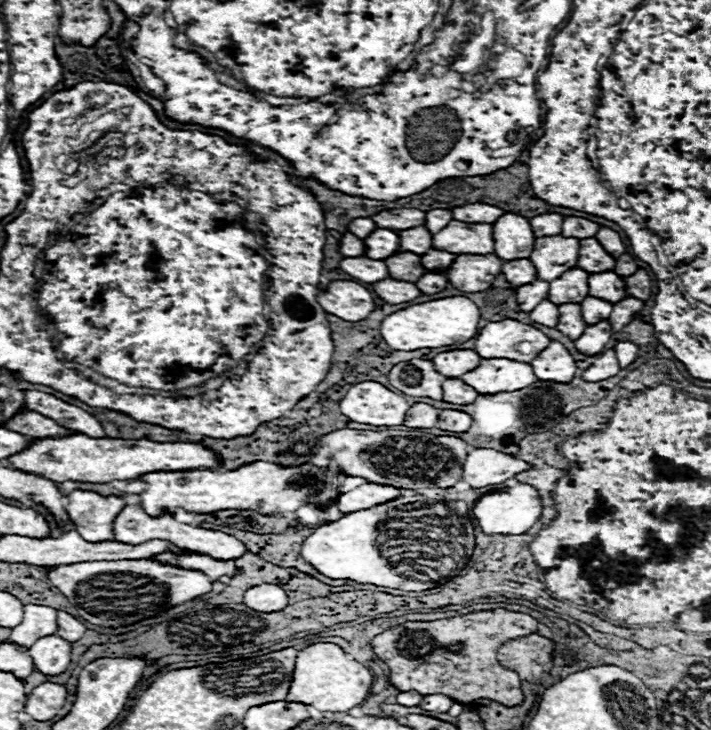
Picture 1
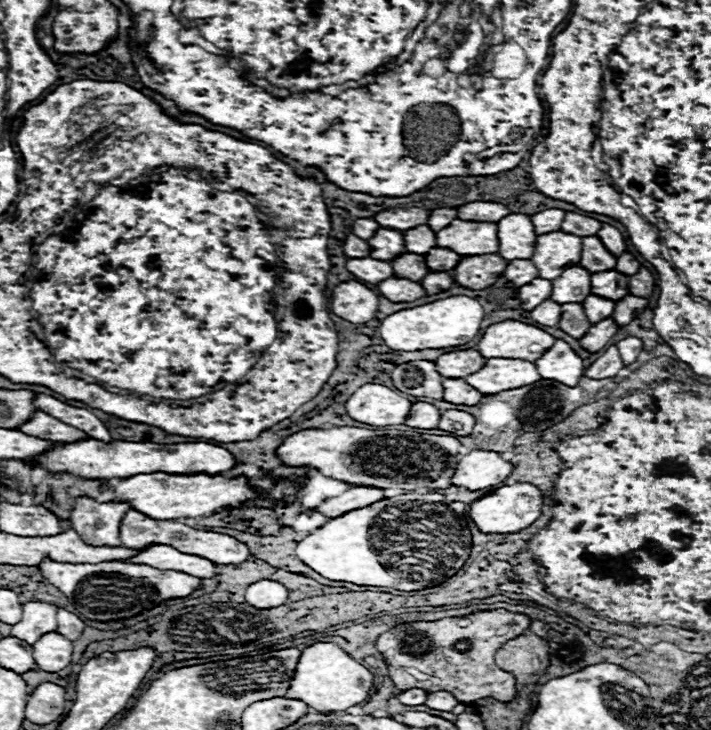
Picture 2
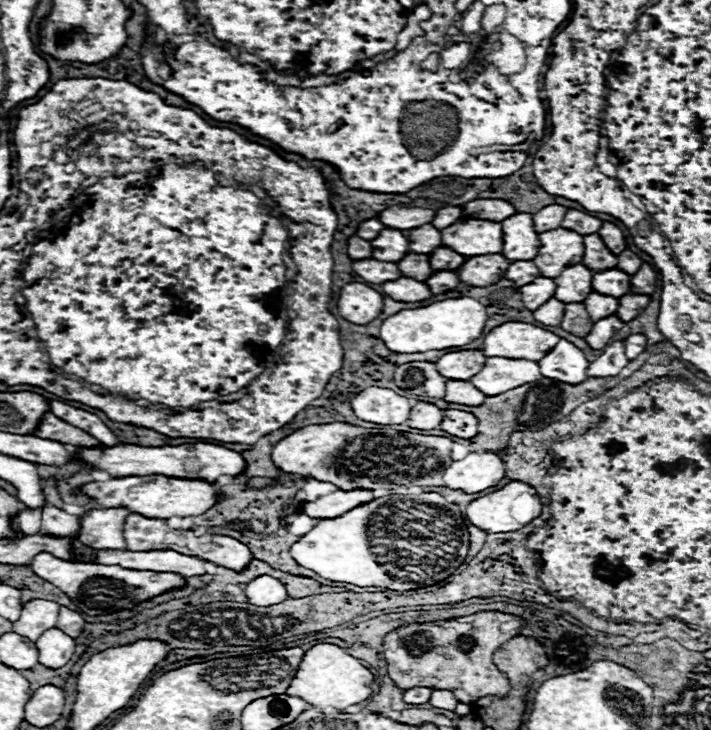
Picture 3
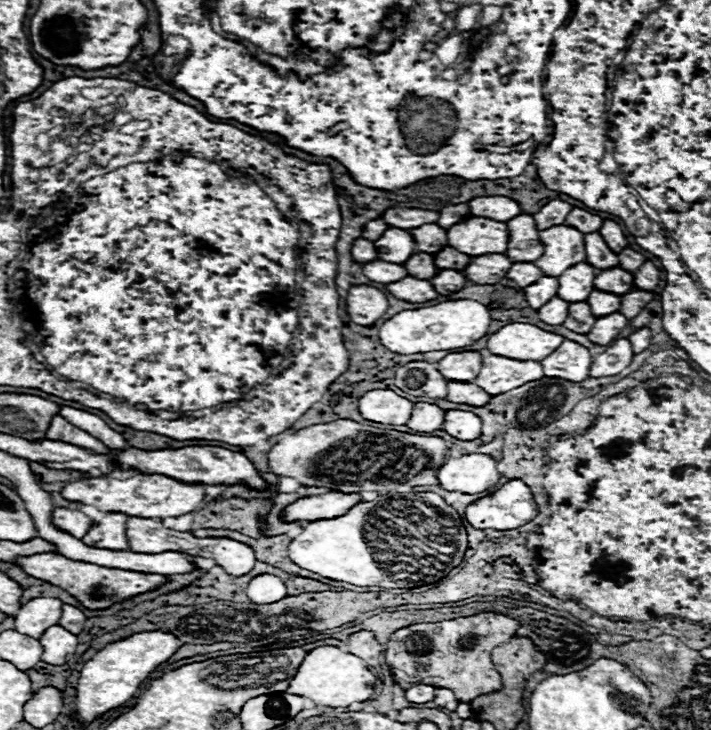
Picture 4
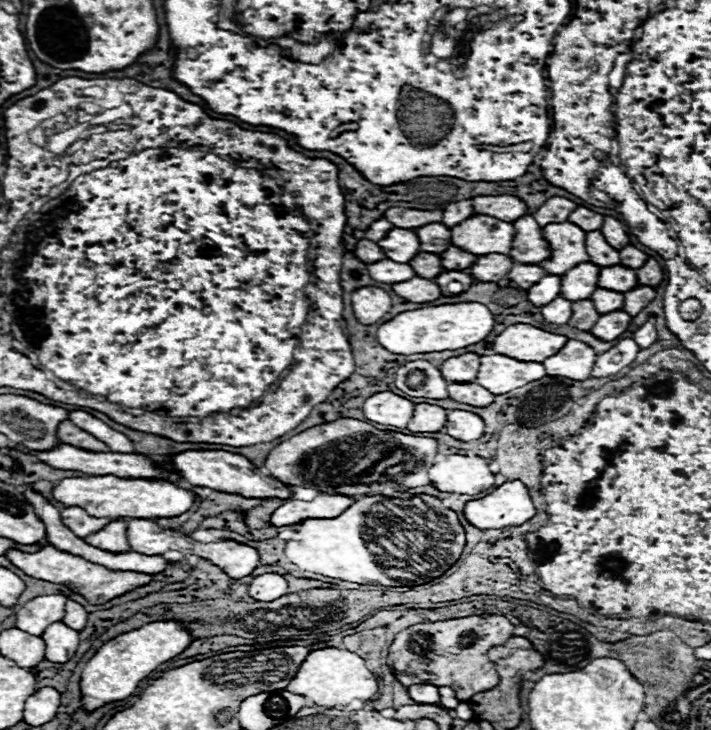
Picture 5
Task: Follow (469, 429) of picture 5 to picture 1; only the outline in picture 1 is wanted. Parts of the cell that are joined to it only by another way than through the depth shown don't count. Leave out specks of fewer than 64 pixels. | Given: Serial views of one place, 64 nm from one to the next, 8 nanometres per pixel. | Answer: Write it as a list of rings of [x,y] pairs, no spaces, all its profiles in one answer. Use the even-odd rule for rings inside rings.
[[[442,410],[436,422],[436,428],[450,432],[466,432],[470,426],[472,426],[472,418],[466,412],[458,412],[458,410]]]

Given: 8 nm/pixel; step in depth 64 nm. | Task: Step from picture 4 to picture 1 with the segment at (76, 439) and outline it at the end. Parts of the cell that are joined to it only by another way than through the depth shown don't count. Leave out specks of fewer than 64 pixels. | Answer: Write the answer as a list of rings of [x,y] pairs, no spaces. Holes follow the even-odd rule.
[[[22,412],[18,416],[14,416],[10,422],[2,424],[6,426],[8,430],[14,430],[14,432],[20,432],[24,436],[32,436],[32,438],[54,438],[54,436],[72,436],[72,434],[78,434],[74,430],[68,430],[68,428],[60,428],[58,422],[38,414],[38,412]]]

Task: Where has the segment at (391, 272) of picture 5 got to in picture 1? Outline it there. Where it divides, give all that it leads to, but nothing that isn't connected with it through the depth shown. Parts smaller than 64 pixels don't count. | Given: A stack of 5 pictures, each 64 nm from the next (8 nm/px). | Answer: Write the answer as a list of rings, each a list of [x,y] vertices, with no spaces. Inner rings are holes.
[[[358,256],[358,258],[344,258],[340,262],[340,268],[350,274],[354,280],[364,282],[364,284],[374,284],[382,278],[388,278],[388,266],[382,260],[370,260],[366,256]]]

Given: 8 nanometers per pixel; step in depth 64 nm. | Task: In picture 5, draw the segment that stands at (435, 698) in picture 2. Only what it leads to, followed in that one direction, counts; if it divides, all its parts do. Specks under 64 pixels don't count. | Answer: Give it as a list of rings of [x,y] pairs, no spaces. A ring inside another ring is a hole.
[[[442,686],[442,688],[440,688],[440,706],[448,708],[448,710],[454,710],[458,704],[460,704],[460,700],[456,698],[454,690],[448,688],[448,686]]]

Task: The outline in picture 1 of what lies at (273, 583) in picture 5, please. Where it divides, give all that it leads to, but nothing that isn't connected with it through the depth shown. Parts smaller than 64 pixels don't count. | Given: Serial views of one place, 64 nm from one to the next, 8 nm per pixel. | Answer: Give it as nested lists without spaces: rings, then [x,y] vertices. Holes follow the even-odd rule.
[[[260,584],[244,594],[244,604],[258,612],[278,612],[288,606],[286,592],[276,584]]]

